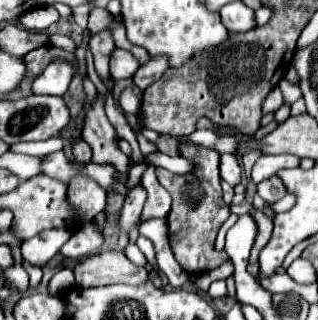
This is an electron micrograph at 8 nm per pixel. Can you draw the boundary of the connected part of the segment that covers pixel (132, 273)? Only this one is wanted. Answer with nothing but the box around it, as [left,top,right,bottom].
[75,251,149,289]

